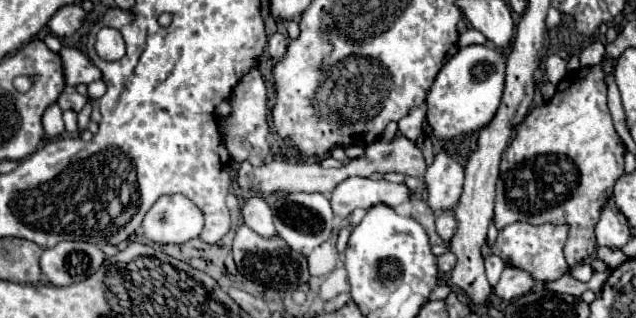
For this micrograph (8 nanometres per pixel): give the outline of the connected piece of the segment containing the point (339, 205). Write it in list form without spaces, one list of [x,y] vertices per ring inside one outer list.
[[[351,177],[345,179],[341,185],[333,189],[329,195],[333,213],[341,219],[349,217],[357,207],[371,209],[373,205],[387,205],[395,207],[399,203],[409,201],[409,191],[405,185],[389,183],[385,179],[373,181],[365,177]]]

